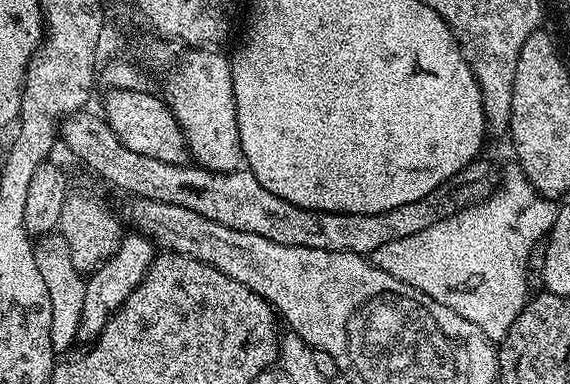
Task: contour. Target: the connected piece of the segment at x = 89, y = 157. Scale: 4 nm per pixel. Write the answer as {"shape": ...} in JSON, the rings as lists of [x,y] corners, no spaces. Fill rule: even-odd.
{"shape":[[[91,111],[70,114],[62,122],[61,141],[101,180],[124,189],[131,197],[185,207],[185,211],[197,211],[197,215],[205,215],[205,219],[213,219],[213,223],[221,223],[221,227],[249,231],[249,235],[261,235],[285,247],[355,253],[359,257],[367,257],[377,251],[377,247],[385,247],[385,243],[417,235],[417,231],[425,231],[425,227],[433,227],[433,223],[441,223],[441,219],[478,205],[497,188],[497,177],[491,174],[490,167],[472,163],[458,177],[425,195],[425,199],[417,199],[417,203],[405,203],[405,207],[393,207],[393,211],[384,213],[334,213],[297,207],[273,195],[273,191],[265,191],[246,167],[236,169],[234,173],[213,173],[195,163],[170,165],[161,163],[161,159],[149,159],[149,155],[137,155],[137,151],[129,151],[129,147],[117,139],[102,116],[94,117]]]}

